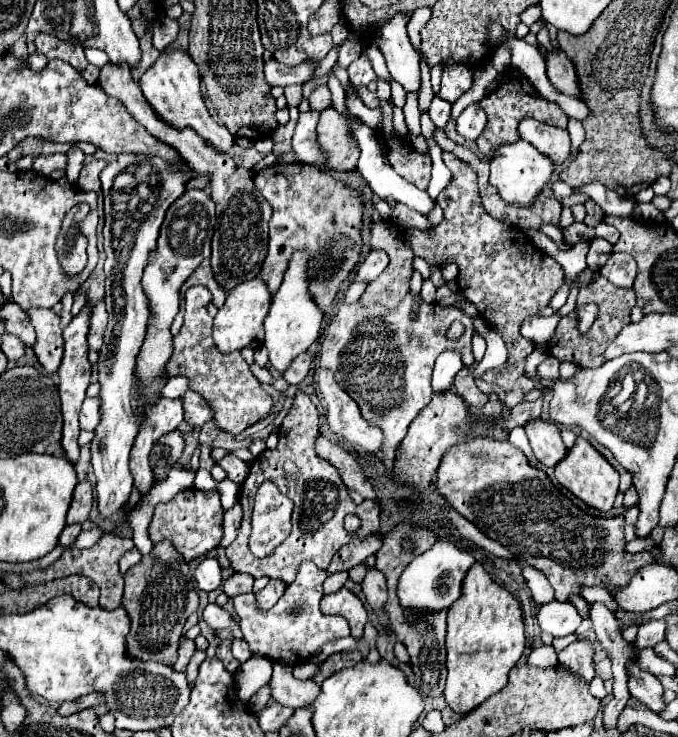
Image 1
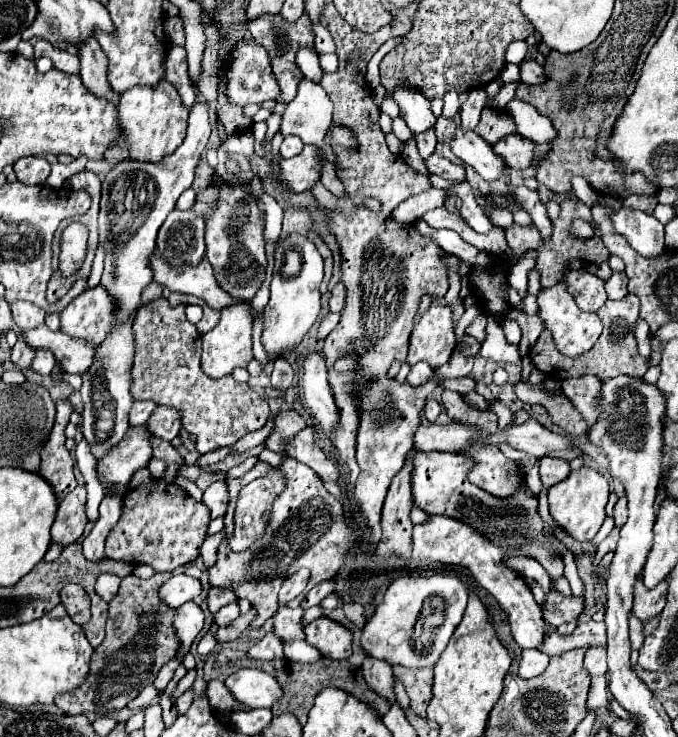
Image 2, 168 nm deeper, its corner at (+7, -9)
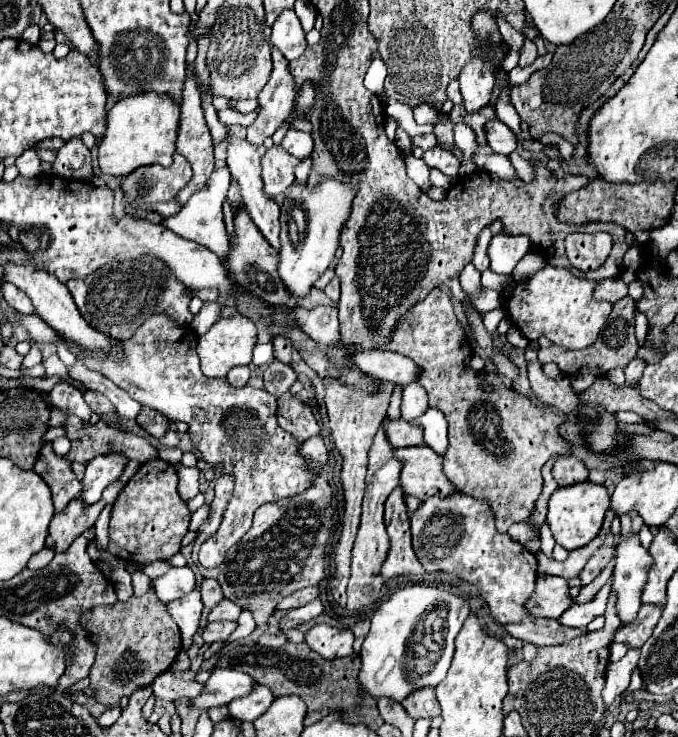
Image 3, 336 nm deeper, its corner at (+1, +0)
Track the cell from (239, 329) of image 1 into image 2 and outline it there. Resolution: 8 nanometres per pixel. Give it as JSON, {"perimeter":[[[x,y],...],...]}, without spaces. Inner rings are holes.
{"perimeter":[[[249,303],[227,305],[221,311],[221,321],[203,335],[203,353],[201,353],[201,369],[217,379],[229,375],[235,367],[247,367],[253,359],[253,315],[249,313]]]}

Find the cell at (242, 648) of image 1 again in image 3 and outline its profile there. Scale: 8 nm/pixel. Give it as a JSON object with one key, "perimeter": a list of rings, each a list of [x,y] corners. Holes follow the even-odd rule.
{"perimeter":[[[217,668],[217,670],[213,670],[211,678],[205,682],[203,692],[197,698],[193,698],[189,702],[189,706],[197,708],[197,710],[225,706],[231,700],[251,692],[251,684],[255,684],[255,680],[251,680],[251,676],[247,676],[243,672],[229,670],[229,668]]]}

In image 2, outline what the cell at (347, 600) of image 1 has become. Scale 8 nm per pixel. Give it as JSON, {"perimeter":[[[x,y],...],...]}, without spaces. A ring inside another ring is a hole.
{"perimeter":[[[319,617],[307,625],[305,633],[307,633],[307,643],[317,647],[325,657],[331,659],[351,657],[353,633],[345,625],[329,617]]]}

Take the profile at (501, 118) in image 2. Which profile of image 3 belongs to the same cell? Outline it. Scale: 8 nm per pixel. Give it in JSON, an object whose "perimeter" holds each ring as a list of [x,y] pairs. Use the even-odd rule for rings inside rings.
{"perimeter":[[[485,106],[485,108],[481,108],[479,112],[465,114],[465,118],[463,118],[463,122],[475,132],[475,140],[477,140],[479,146],[485,146],[485,144],[487,144],[487,140],[485,140],[485,132],[483,132],[483,126],[485,126],[485,122],[487,122],[491,116],[495,116],[495,110],[493,110],[491,106]]]}

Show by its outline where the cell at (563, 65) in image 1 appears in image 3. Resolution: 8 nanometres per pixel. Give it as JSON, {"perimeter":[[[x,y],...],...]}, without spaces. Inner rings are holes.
{"perimeter":[[[525,40],[525,42],[523,42],[523,48],[521,48],[521,52],[519,52],[519,66],[527,66],[527,64],[535,62],[535,58],[537,58],[537,48],[535,48],[535,44],[533,44],[531,40]]]}

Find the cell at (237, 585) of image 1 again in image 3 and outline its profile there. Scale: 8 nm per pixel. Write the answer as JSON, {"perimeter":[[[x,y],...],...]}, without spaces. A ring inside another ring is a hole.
{"perimeter":[[[203,580],[201,584],[201,600],[203,600],[203,606],[205,608],[215,608],[221,600],[223,600],[223,592],[219,588],[219,584],[215,580]]]}

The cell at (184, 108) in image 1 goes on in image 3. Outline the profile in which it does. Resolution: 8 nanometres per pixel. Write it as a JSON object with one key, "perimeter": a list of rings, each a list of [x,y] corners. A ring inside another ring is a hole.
{"perimeter":[[[127,96],[107,112],[107,128],[99,142],[99,166],[103,174],[127,176],[139,166],[173,162],[175,140],[179,128],[179,108],[167,96]]]}

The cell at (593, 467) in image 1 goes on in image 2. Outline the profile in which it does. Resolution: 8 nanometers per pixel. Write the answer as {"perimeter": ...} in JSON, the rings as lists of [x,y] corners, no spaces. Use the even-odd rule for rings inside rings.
{"perimeter":[[[581,467],[571,471],[569,477],[553,487],[549,487],[549,511],[553,519],[569,531],[571,537],[579,541],[591,541],[605,519],[605,505],[609,499],[609,483],[607,479],[591,467]]]}

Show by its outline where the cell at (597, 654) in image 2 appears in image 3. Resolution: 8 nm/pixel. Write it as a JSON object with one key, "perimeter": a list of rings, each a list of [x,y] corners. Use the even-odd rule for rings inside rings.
{"perimeter":[[[649,604],[641,606],[637,618],[617,632],[615,642],[625,642],[627,648],[641,648],[643,642],[651,636],[659,616],[661,616],[661,608],[653,608]]]}

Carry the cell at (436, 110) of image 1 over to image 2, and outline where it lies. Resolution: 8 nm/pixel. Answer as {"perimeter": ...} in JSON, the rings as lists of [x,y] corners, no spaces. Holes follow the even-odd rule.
{"perimeter":[[[427,129],[427,131],[419,133],[415,139],[417,139],[417,147],[419,147],[421,157],[423,157],[423,159],[427,159],[427,157],[435,151],[435,143],[437,143],[435,129]]]}

